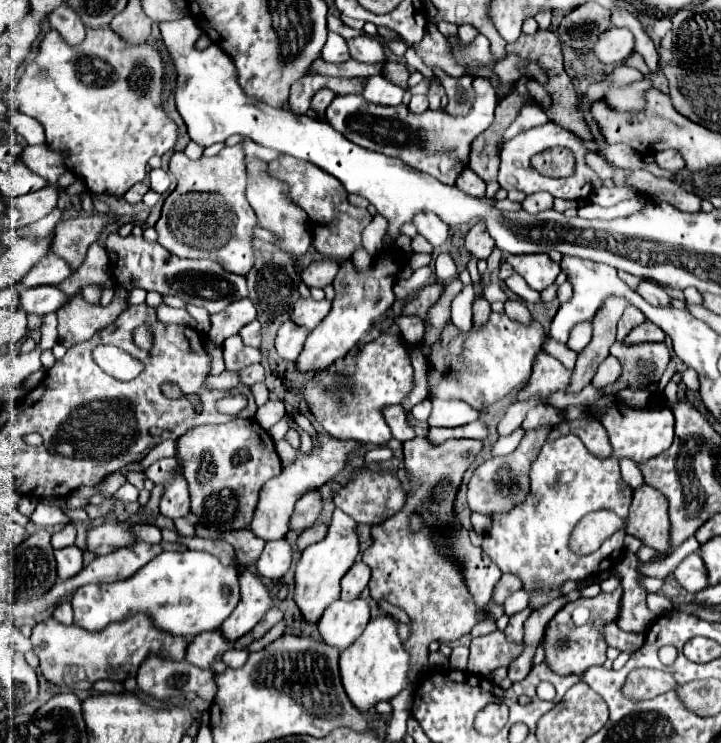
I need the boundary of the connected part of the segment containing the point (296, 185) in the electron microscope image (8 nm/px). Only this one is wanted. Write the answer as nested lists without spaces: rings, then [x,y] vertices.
[[[280,156],[268,164],[270,174],[290,184],[290,198],[312,218],[312,242],[318,242],[318,252],[324,256],[352,256],[354,248],[360,244],[360,232],[368,224],[368,210],[350,206],[346,200],[346,190],[338,178],[326,174],[310,162],[300,162],[290,156]]]

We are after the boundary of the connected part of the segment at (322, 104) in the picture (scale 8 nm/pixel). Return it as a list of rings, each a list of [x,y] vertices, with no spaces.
[[[320,90],[318,94],[314,94],[311,108],[318,114],[321,121],[325,121],[325,111],[332,100],[334,100],[334,92],[330,92],[330,90]]]

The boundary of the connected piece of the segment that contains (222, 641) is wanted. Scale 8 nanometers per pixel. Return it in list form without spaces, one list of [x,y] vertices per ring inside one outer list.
[[[220,630],[202,632],[202,634],[194,636],[192,642],[188,644],[186,660],[194,666],[210,668],[210,664],[214,660],[220,660],[222,654],[230,648],[232,648],[232,642],[228,638],[224,638],[224,634]]]

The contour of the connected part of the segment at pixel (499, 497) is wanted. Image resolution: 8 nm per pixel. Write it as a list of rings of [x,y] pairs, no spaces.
[[[540,428],[540,430],[532,430],[528,432],[520,446],[508,454],[508,456],[498,456],[498,458],[490,458],[488,462],[484,462],[482,466],[478,466],[474,470],[474,476],[468,484],[468,504],[472,508],[472,512],[480,512],[480,514],[502,514],[506,510],[512,510],[514,506],[522,504],[526,500],[526,494],[530,492],[530,466],[534,462],[534,458],[538,456],[540,448],[546,442],[546,434],[548,428]]]

